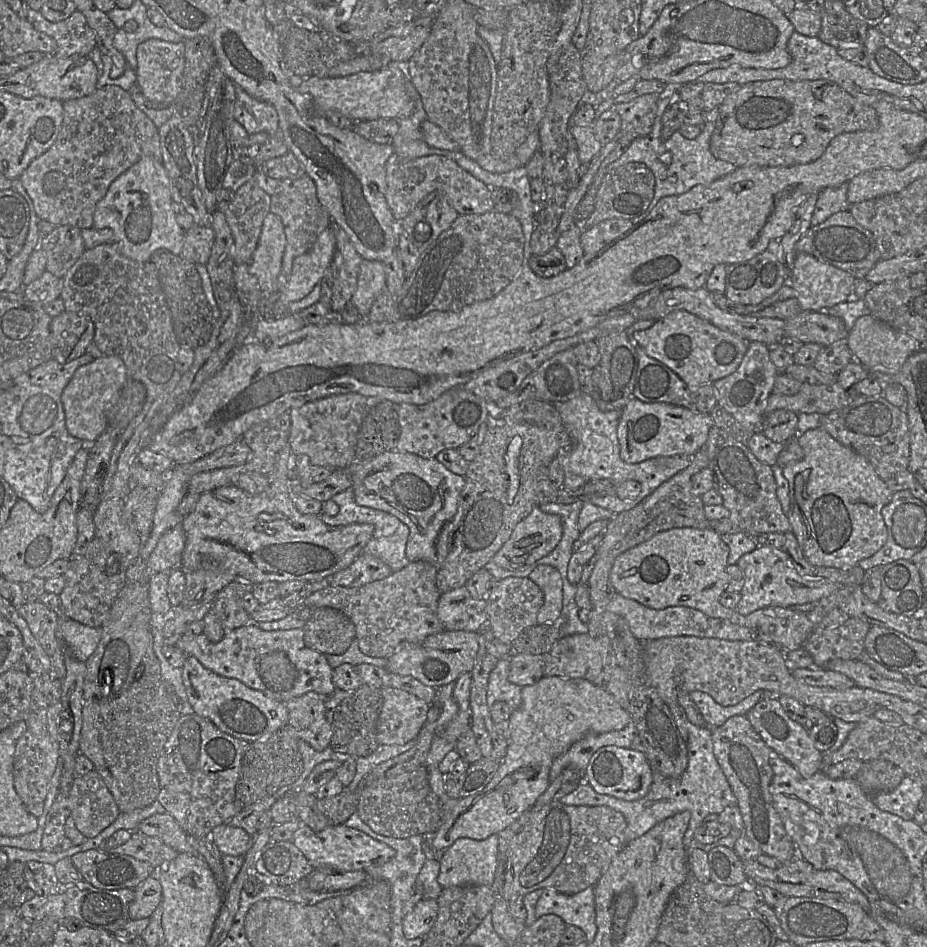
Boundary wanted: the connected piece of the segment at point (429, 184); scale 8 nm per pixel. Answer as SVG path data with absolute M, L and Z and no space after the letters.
M392 154L385 166L385 199L399 223L433 191L440 191L458 215L484 214L493 211L491 188L461 168L454 160L440 155L429 155L415 159L405 159Z

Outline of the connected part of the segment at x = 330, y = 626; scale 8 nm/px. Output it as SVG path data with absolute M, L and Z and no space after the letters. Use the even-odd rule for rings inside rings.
M322 607L316 609L303 627L305 645L325 655L341 655L356 638L353 622L342 612Z

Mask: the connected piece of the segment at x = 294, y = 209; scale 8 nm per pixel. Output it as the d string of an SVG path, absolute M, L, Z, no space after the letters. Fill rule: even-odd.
M306 174L299 178L282 180L279 188L271 195L270 212L281 219L286 235L286 248L278 276L280 292L290 278L294 260L309 251L319 235L331 227L333 222L327 210L318 200L315 182Z

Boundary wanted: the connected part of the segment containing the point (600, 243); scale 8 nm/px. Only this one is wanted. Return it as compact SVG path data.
M613 218L602 221L591 228L582 229L580 243L584 254L598 252L627 232L633 225L632 220Z

